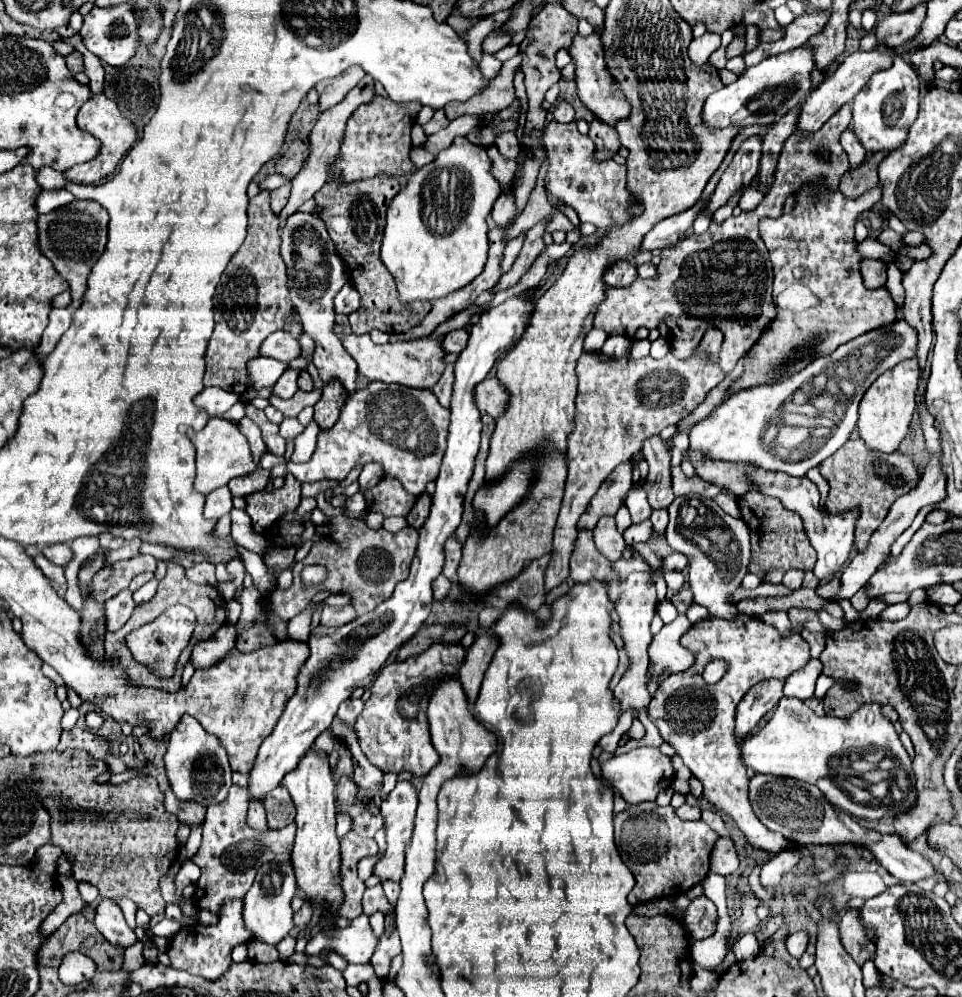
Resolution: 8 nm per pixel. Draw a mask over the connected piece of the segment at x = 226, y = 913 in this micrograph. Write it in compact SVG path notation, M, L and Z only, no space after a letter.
M226 899L220 905L220 913L218 913L220 915L220 921L218 921L218 925L214 925L214 927L206 927L206 925L186 925L186 927L182 927L172 937L172 941L168 945L170 965L174 969L184 969L184 971L188 971L192 975L206 977L210 981L214 981L222 973L226 973L226 969L232 963L230 951L238 943L246 943L246 941L254 939L252 933L250 933L250 929L244 925L242 907L244 907L244 899Z

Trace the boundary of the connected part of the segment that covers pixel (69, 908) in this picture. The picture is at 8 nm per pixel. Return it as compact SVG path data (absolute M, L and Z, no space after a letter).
M68 877L68 879L64 879L64 881L60 883L60 889L62 889L62 893L64 893L64 901L44 919L44 923L40 925L40 933L44 933L44 935L54 933L70 915L82 911L84 901L82 901L82 897L80 897L76 885L78 885L78 883L76 883L74 877Z

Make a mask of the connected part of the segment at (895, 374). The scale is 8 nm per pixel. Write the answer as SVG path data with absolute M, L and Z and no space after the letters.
M908 359L898 363L894 369L884 371L864 393L860 401L860 419L858 419L858 435L866 443L870 451L880 453L894 453L900 445L900 441L908 433L908 425L912 421L914 413L914 393L918 383L920 367L916 359Z

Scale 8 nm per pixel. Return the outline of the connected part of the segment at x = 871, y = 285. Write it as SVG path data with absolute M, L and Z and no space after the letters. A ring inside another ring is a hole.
M864 259L862 261L862 277L868 289L880 289L886 285L886 265L882 261Z

